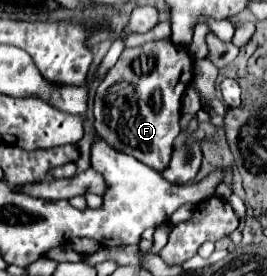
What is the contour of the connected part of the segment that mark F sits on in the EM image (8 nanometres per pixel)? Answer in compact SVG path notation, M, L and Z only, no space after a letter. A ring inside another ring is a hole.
M170 38L146 42L138 48L126 48L98 86L94 100L96 132L102 134L102 140L110 146L124 146L122 150L126 154L132 154L146 166L162 172L170 162L174 138L180 134L180 106L184 90L192 82L192 68L194 62L190 54L176 48ZM138 70L144 70L142 82L136 82Z

